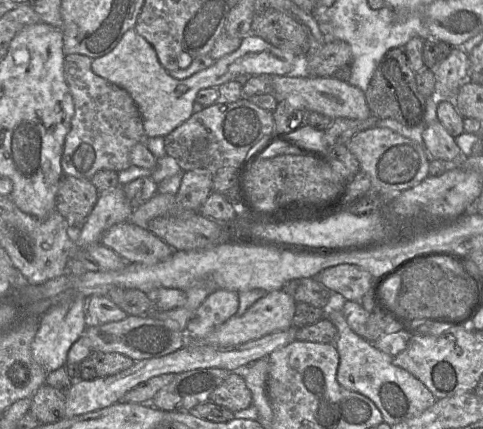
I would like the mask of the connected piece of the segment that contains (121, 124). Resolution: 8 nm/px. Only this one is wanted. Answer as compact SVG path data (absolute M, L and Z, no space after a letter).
M69 54L64 58L64 73L74 102L74 115L71 128L65 137L61 166L64 175L76 178L91 178L100 170L113 170L120 172L128 169L130 151L138 143L144 143L148 138L144 131L143 119L139 108L131 95L107 79L95 74L91 68L92 59L82 54Z

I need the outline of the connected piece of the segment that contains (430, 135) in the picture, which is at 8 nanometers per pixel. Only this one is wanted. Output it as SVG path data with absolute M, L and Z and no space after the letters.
M440 121L426 126L423 131L424 147L431 159L454 160L461 150Z

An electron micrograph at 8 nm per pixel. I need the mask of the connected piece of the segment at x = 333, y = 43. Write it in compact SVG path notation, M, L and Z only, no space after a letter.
M327 40L321 51L308 62L308 75L331 77L343 65L352 61L351 47L341 40Z

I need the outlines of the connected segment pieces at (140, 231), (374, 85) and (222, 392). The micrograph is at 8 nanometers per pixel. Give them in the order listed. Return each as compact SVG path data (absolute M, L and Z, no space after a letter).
M130 221L109 228L103 234L100 243L114 250L128 263L156 264L167 259L175 251L148 229Z
M401 47L388 50L377 65L365 91L365 99L371 115L379 120L393 119L407 127L423 122L426 98L419 92L414 71L410 68L405 51Z
M233 372L212 391L209 399L231 412L244 410L252 404L252 394L244 378Z

